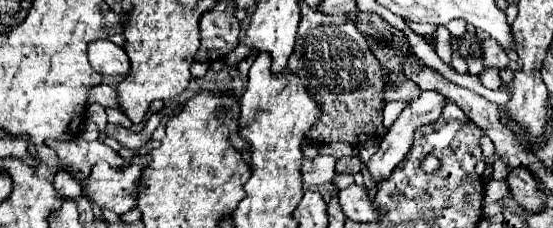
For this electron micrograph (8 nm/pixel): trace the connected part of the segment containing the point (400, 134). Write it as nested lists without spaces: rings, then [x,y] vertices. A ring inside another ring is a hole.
[[[426,90],[426,92],[422,92],[416,100],[412,100],[402,110],[402,114],[398,116],[398,120],[390,126],[388,134],[382,138],[378,152],[366,162],[366,168],[368,168],[368,172],[370,172],[370,176],[372,176],[374,182],[382,182],[382,180],[388,180],[390,178],[392,170],[396,166],[400,166],[400,162],[406,158],[406,154],[408,154],[410,146],[412,146],[412,134],[416,132],[416,128],[420,128],[420,126],[424,126],[428,122],[434,122],[440,116],[440,106],[444,106],[444,102],[446,102],[446,98],[442,94],[436,94],[432,90]]]

